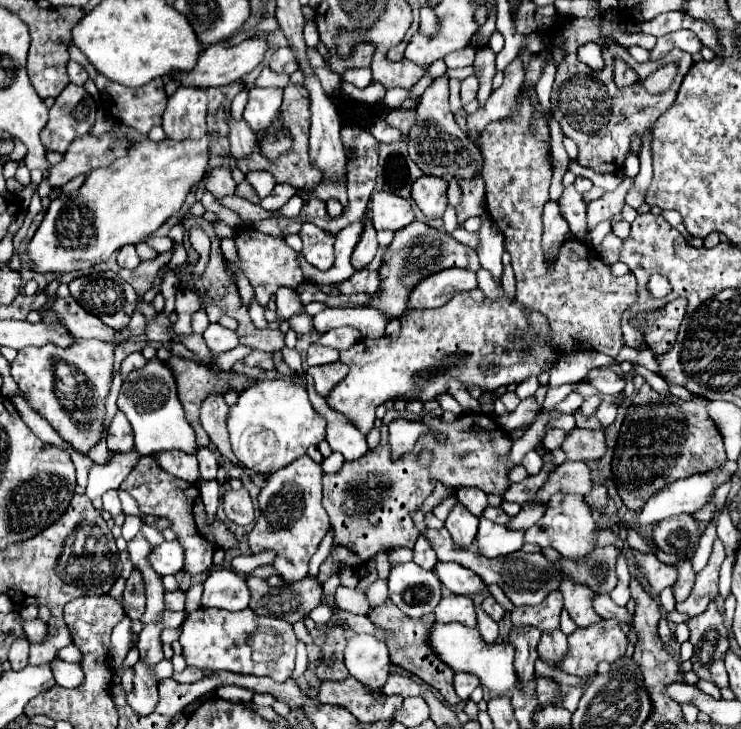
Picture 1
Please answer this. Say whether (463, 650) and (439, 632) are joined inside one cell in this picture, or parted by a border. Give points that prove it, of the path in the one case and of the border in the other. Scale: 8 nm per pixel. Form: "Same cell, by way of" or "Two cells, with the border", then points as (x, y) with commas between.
Same cell, by way of (453, 637)

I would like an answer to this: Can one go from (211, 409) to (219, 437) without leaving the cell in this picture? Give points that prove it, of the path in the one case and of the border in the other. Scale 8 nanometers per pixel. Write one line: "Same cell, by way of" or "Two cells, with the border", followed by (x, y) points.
Same cell, by way of (211, 423)

